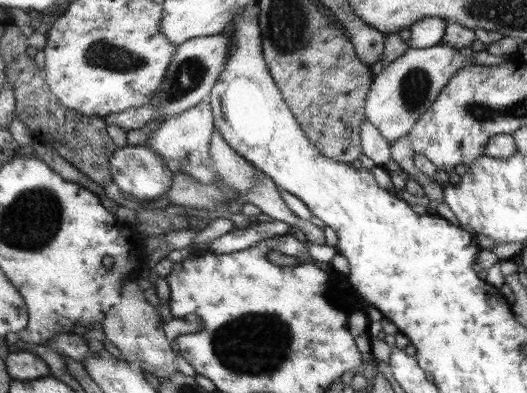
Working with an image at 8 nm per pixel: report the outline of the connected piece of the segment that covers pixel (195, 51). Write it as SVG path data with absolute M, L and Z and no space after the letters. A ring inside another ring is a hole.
M227 31L213 36L190 38L176 45L176 51L167 67L163 84L159 87L159 91L153 94L151 102L147 102L147 105L139 107L139 109L130 109L118 114L111 114L109 117L105 116L106 125L117 125L126 132L141 129L147 123L163 121L167 117L191 110L200 102L208 101L214 84L225 70L231 45L230 34ZM162 113L164 117L159 118L158 115Z

